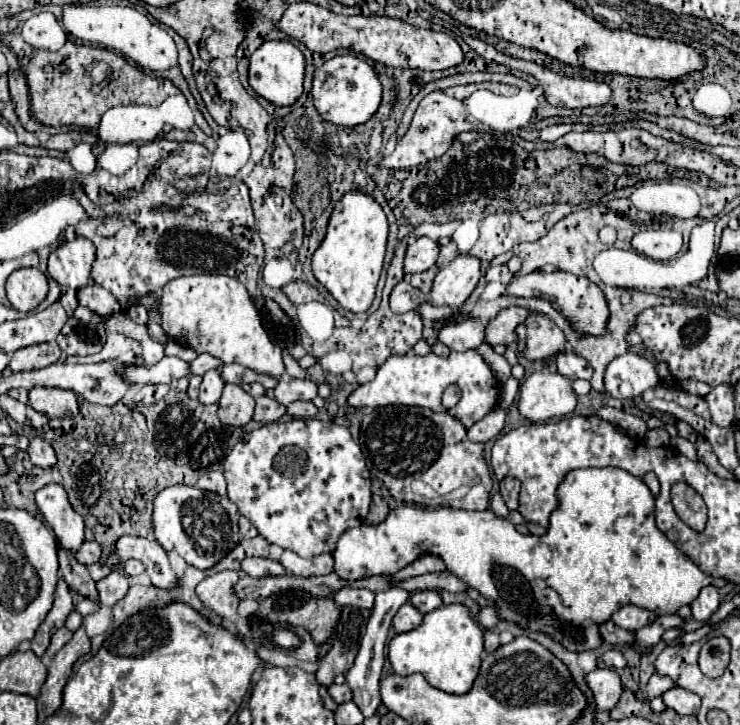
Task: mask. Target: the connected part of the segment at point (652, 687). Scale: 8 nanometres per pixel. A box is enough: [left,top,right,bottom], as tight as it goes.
[646,673,674,699]

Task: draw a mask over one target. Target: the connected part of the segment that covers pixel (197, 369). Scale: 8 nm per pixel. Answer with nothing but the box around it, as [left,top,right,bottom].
[190,353,224,375]

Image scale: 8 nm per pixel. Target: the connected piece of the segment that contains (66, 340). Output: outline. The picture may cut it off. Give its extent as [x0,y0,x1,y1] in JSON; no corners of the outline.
[56,317,106,355]

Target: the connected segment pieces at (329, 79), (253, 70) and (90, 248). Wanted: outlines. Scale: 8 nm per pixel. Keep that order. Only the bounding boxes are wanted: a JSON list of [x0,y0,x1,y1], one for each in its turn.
[[312,55,382,127],[250,41,304,107],[48,237,96,289]]

